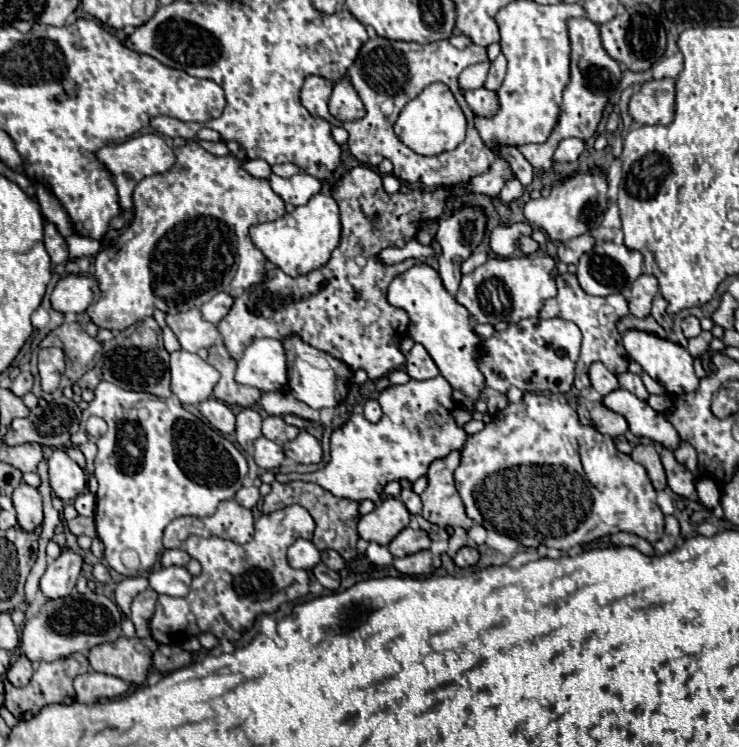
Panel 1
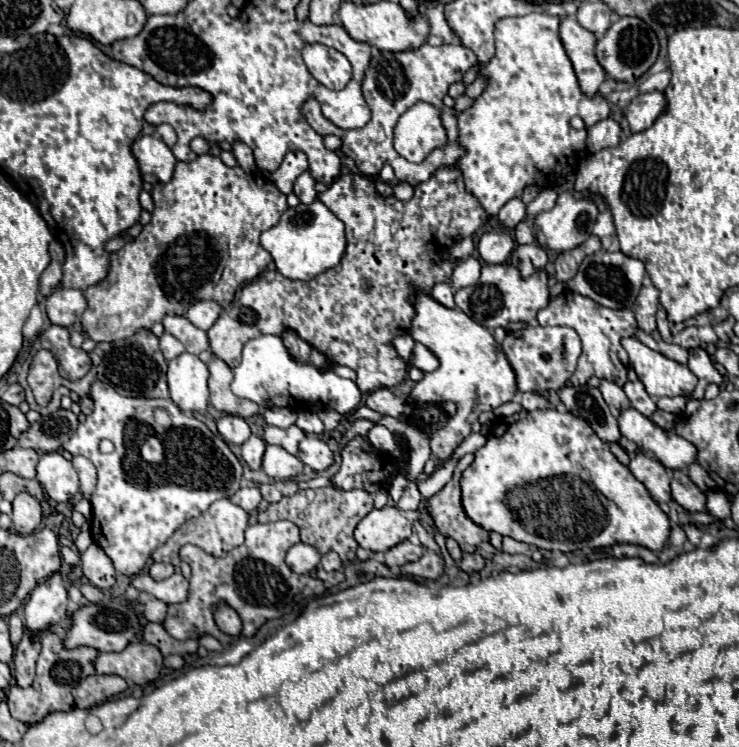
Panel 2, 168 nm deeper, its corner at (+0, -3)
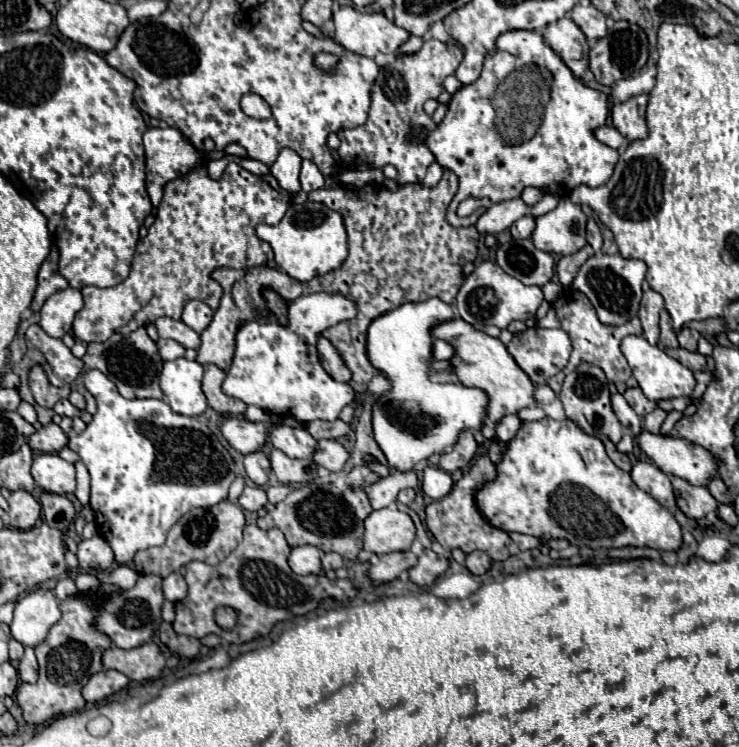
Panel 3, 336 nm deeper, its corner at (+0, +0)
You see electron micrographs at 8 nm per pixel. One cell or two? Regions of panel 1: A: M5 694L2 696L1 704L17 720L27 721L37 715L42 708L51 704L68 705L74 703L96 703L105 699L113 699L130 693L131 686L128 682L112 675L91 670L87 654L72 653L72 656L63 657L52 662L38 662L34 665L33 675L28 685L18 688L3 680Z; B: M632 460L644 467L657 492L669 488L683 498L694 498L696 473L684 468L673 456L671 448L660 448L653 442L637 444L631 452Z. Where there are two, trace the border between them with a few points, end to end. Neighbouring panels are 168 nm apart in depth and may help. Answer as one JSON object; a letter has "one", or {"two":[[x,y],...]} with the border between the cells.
{"A":{"two":[[90,670],[78,674],[73,679],[72,685],[75,699]]},"B":{"two":[[660,448],[658,455],[665,474],[667,487]]}}

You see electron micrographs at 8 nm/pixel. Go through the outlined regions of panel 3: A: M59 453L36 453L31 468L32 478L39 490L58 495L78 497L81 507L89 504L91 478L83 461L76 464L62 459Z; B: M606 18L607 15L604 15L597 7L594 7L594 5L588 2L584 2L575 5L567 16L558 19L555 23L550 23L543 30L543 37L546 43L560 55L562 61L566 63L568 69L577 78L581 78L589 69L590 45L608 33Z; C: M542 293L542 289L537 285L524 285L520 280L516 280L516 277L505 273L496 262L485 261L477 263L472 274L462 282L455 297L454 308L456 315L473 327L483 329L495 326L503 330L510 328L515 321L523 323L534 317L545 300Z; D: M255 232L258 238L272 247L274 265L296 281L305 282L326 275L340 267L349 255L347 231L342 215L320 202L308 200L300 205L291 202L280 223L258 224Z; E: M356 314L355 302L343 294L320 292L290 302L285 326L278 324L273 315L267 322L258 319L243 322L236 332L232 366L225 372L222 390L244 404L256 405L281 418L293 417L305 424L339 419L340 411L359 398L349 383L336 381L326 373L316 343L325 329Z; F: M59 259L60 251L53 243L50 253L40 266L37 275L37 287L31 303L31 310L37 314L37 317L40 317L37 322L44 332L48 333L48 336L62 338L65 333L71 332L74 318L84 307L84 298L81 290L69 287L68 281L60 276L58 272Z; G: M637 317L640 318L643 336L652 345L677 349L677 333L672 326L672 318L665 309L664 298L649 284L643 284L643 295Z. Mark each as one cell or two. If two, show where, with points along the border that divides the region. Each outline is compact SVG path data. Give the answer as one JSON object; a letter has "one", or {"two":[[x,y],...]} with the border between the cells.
{"A":{"two":[[75,465],[76,486],[73,496]]},"B":{"two":[[567,15],[574,21],[590,44]]},"C":"one","D":"one","E":"one","F":{"two":[[68,286],[54,292],[43,303],[37,313]]},"G":{"two":[[664,307],[658,316],[659,343]]}}

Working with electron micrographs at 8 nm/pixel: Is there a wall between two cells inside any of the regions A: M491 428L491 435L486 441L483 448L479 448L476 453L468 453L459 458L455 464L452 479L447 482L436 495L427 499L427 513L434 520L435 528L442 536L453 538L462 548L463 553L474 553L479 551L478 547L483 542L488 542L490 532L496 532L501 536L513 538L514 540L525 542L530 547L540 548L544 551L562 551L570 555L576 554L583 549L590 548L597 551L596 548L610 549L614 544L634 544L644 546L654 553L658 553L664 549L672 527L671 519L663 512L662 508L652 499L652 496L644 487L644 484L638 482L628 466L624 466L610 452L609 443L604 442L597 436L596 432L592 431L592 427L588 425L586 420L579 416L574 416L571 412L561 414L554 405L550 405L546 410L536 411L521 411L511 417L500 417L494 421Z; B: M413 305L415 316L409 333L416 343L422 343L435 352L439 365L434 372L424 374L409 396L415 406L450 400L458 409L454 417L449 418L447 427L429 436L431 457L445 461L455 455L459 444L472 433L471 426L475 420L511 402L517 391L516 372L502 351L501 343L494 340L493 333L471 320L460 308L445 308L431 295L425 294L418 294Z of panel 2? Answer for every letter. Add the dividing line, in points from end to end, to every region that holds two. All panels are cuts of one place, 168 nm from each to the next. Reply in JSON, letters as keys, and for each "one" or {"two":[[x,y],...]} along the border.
{"A":{"two":[[475,453],[471,462],[461,473],[459,481],[460,499],[465,513],[488,533]]},"B":"one"}

